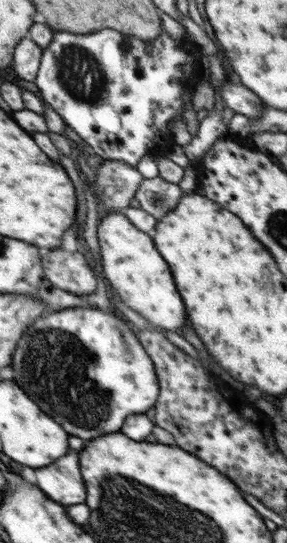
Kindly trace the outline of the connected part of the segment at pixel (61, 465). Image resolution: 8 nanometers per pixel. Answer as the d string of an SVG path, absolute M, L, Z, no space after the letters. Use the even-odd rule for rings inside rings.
M67 453L43 469L35 469L37 486L53 501L61 505L85 503L87 489L79 473L79 459L75 453Z

